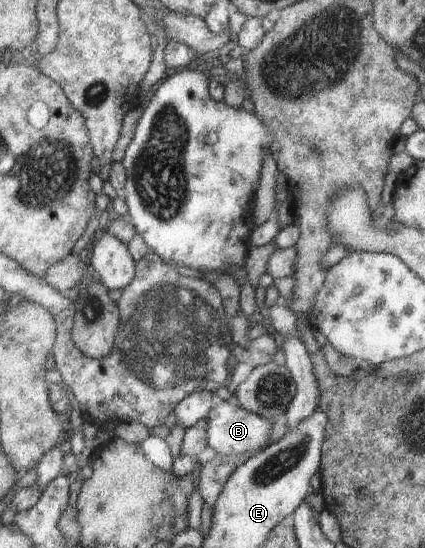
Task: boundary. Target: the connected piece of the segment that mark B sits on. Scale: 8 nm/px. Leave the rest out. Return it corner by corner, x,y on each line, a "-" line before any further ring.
222,403
210,411
208,418
207,437
210,448
220,455
243,455
258,453
267,449
273,442
274,421
247,411
242,406

